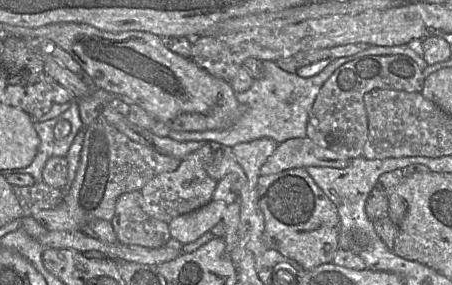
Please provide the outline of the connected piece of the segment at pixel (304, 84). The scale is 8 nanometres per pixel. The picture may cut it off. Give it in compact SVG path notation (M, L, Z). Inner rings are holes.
M408 45L399 46L370 46L357 54L338 58L332 61L319 74L310 78L302 78L288 73L274 61L263 61L263 76L255 79L249 90L237 93L236 98L246 111L243 116L232 126L220 130L208 131L173 131L167 137L178 142L210 141L234 147L239 143L247 143L260 138L270 138L278 144L290 139L307 137L307 123L314 101L327 79L343 64L358 58L373 55L397 55L402 54L410 57L421 70L428 64L425 60L411 50Z

